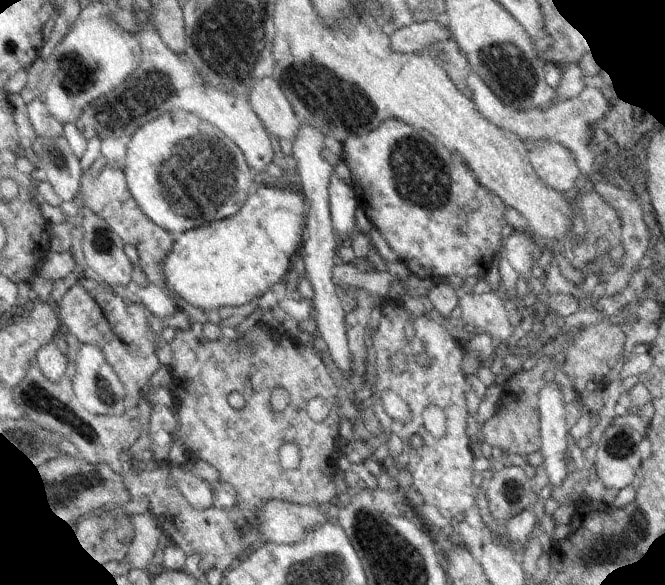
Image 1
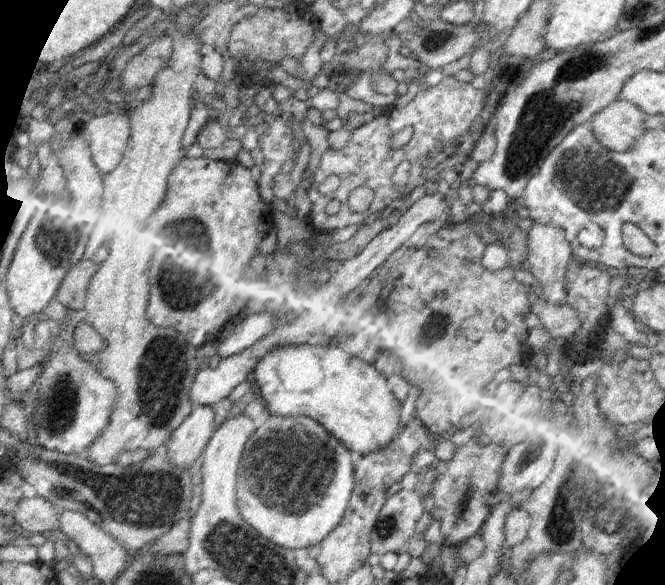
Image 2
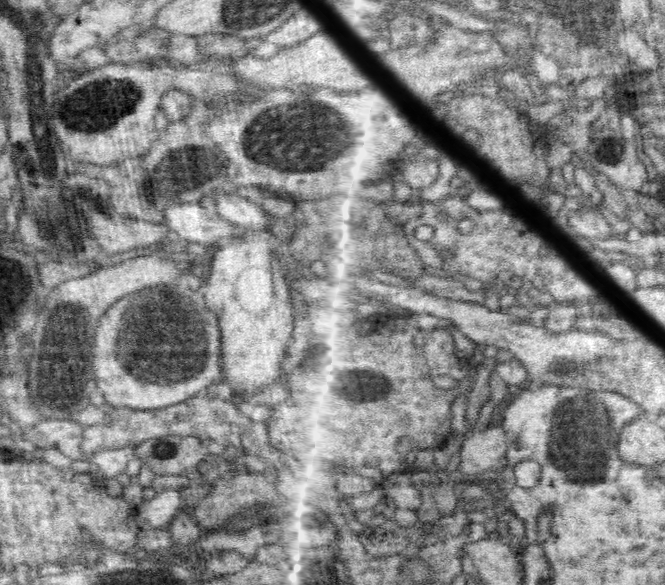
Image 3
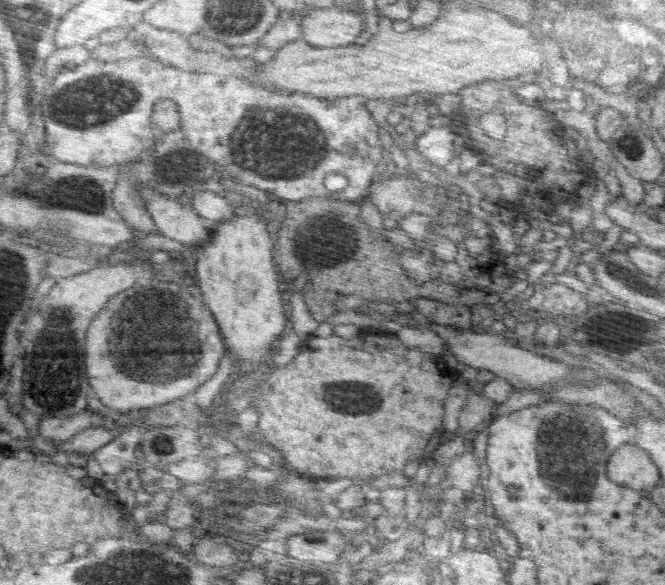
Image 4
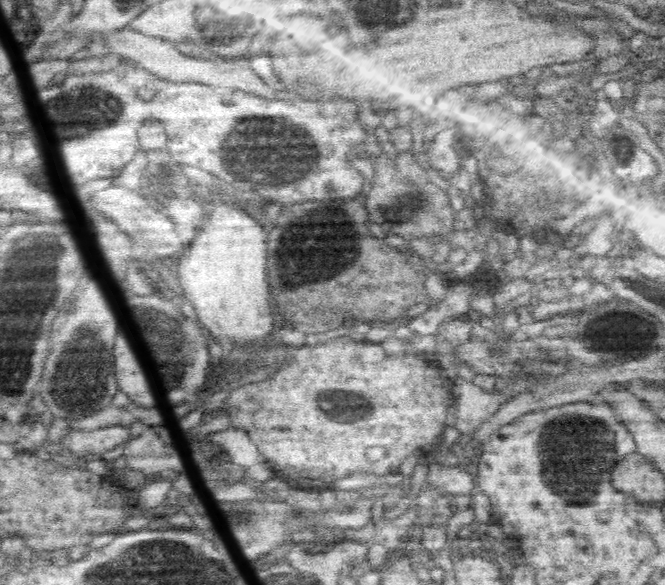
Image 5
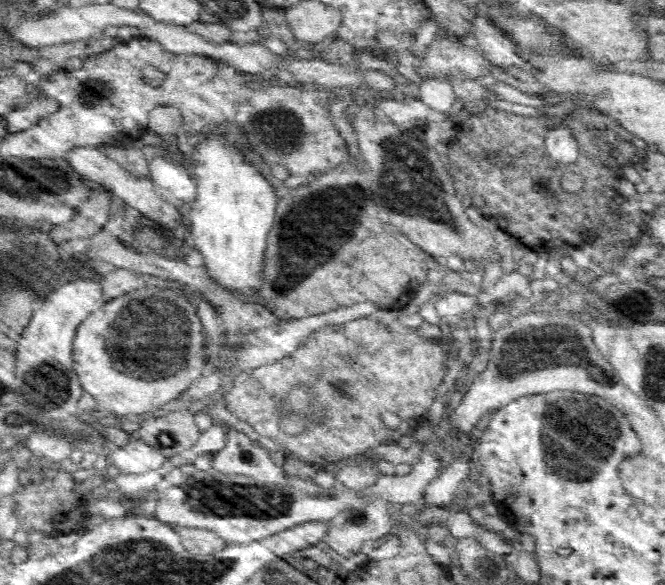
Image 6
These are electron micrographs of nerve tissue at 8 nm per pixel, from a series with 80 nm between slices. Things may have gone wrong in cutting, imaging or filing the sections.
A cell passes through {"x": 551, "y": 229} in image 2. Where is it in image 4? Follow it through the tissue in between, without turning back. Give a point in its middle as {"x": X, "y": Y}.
{"x": 464, "y": 472}

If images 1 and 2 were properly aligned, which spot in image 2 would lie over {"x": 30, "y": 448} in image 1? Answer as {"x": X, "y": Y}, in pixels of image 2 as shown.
{"x": 609, "y": 506}

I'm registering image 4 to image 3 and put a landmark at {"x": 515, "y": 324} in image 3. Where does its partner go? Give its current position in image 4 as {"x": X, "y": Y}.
{"x": 498, "y": 348}

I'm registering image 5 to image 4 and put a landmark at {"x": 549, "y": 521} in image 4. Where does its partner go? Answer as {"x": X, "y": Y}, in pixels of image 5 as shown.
{"x": 550, "y": 529}

